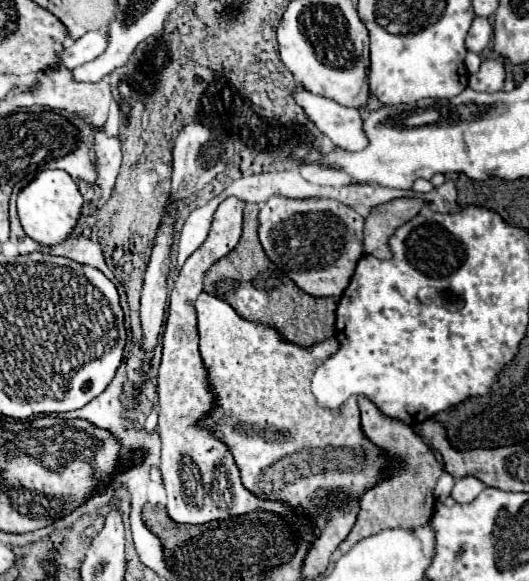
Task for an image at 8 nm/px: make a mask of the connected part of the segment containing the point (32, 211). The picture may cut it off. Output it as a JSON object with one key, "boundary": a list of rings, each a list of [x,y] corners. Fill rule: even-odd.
{"boundary":[[[43,169],[37,177],[19,191],[17,195],[17,211],[25,233],[43,245],[57,245],[61,243],[77,225],[81,215],[83,197],[77,189],[77,183],[67,171],[61,169]]]}

